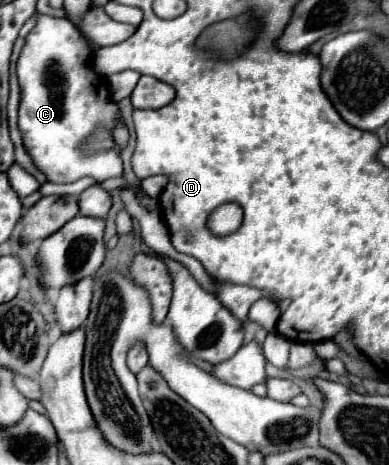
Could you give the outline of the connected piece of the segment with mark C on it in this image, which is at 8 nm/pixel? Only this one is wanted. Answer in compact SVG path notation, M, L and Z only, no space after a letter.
M38 16L38 24L34 30L26 36L26 46L18 58L18 80L22 90L22 102L20 102L20 116L18 116L18 128L24 140L24 148L28 150L34 166L46 176L48 182L54 184L68 184L76 182L78 178L90 176L96 182L104 182L108 178L120 178L122 176L122 160L116 150L98 152L98 154L84 154L78 150L78 144L92 134L92 130L98 124L114 124L112 118L118 114L118 106L110 98L108 80L106 76L96 74L88 64L88 44L82 40L76 26L72 26L66 18L54 18L54 16Z

